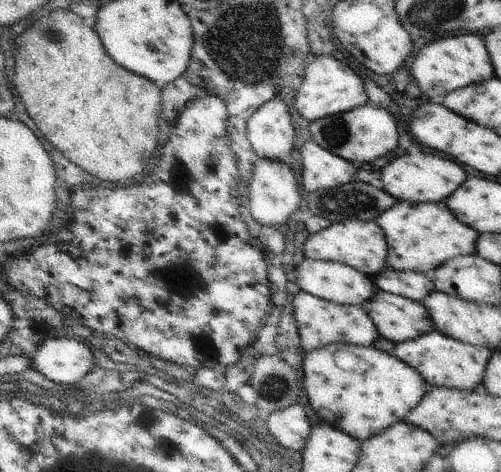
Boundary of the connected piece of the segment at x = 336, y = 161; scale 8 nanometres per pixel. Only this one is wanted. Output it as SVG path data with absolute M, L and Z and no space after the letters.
M311 138L299 151L303 177L300 183L309 193L352 183L353 176L359 175L358 166L323 150Z

